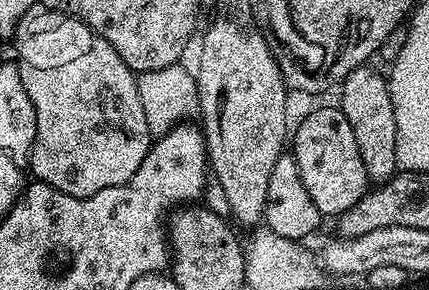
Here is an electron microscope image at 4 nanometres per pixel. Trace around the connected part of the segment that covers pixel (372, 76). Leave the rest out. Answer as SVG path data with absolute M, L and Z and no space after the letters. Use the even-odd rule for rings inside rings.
M370 64L358 65L356 69L349 71L338 90L337 105L342 109L345 119L349 119L349 127L353 127L353 139L357 139L357 151L361 151L361 163L365 163L368 182L382 183L397 172L397 119L393 119L393 103L387 89L387 77L371 68Z

